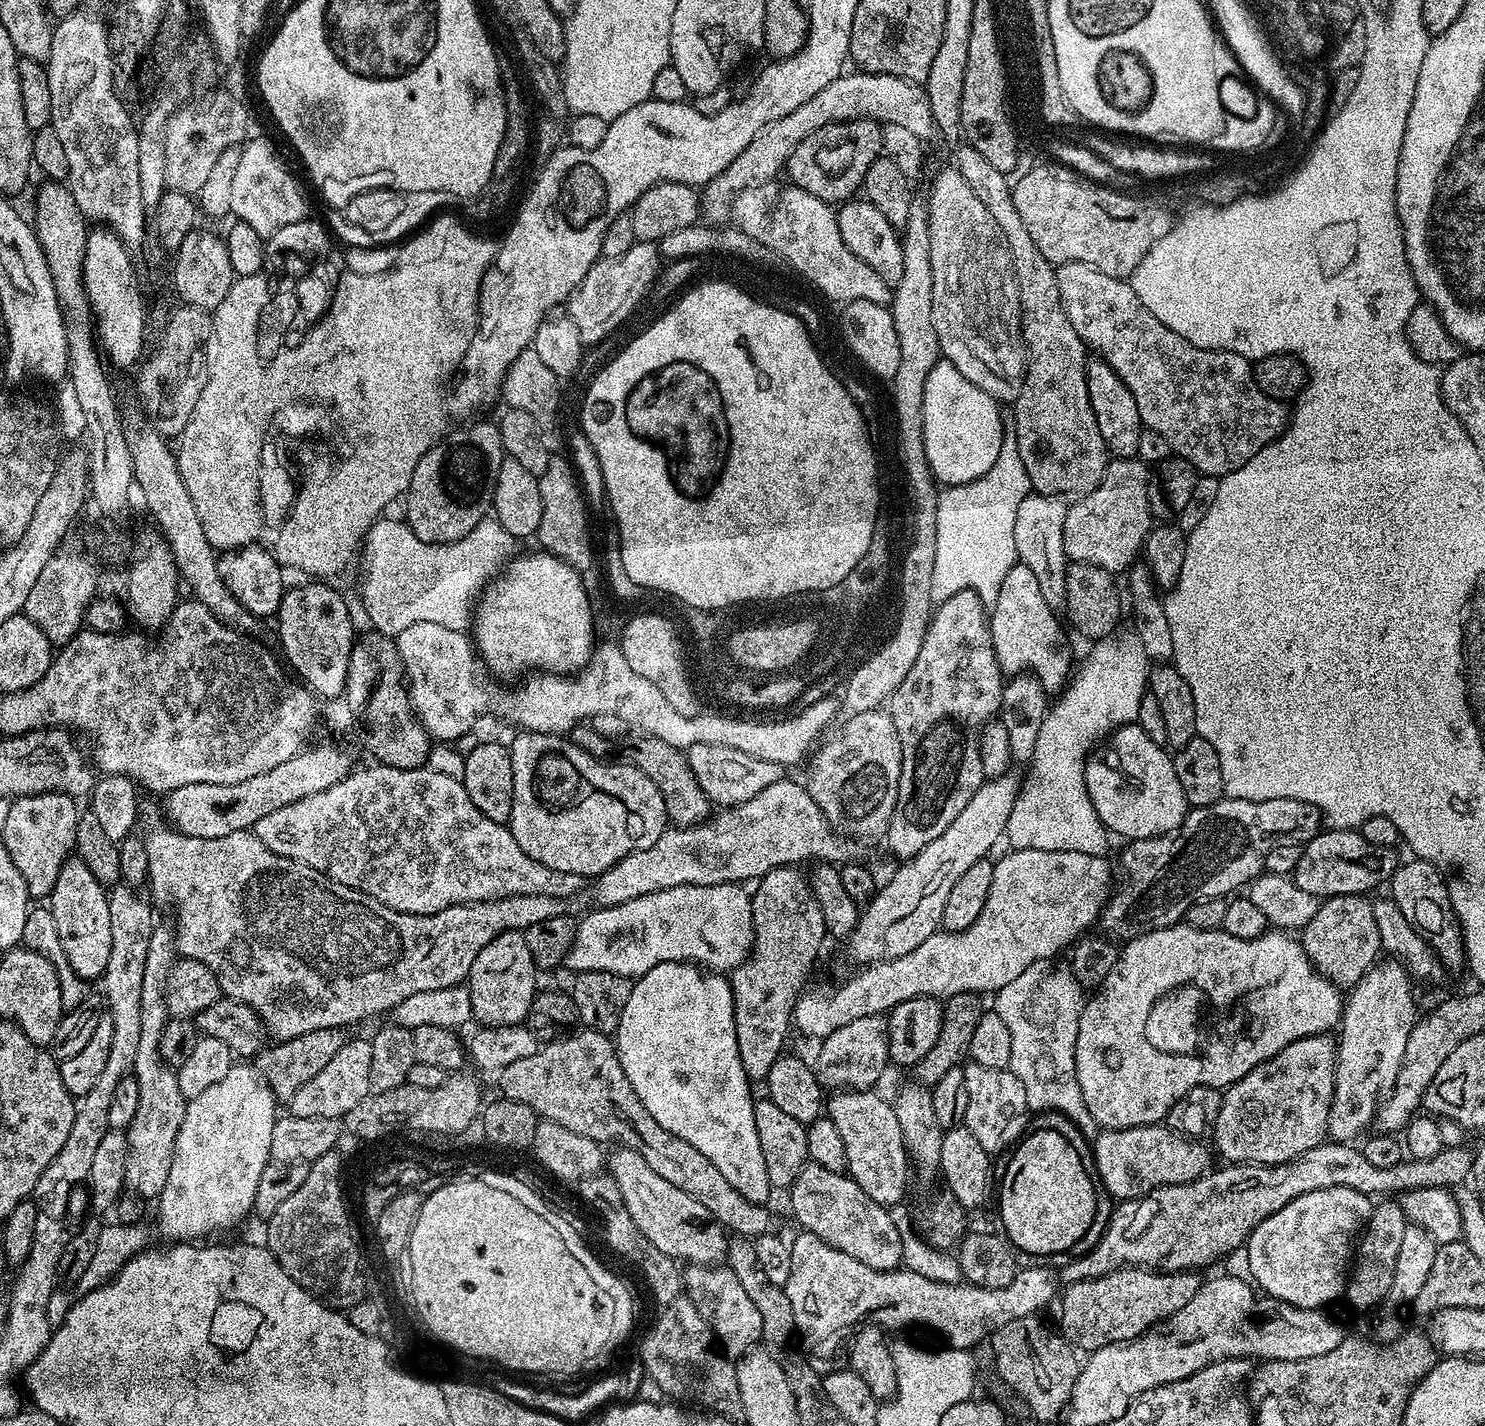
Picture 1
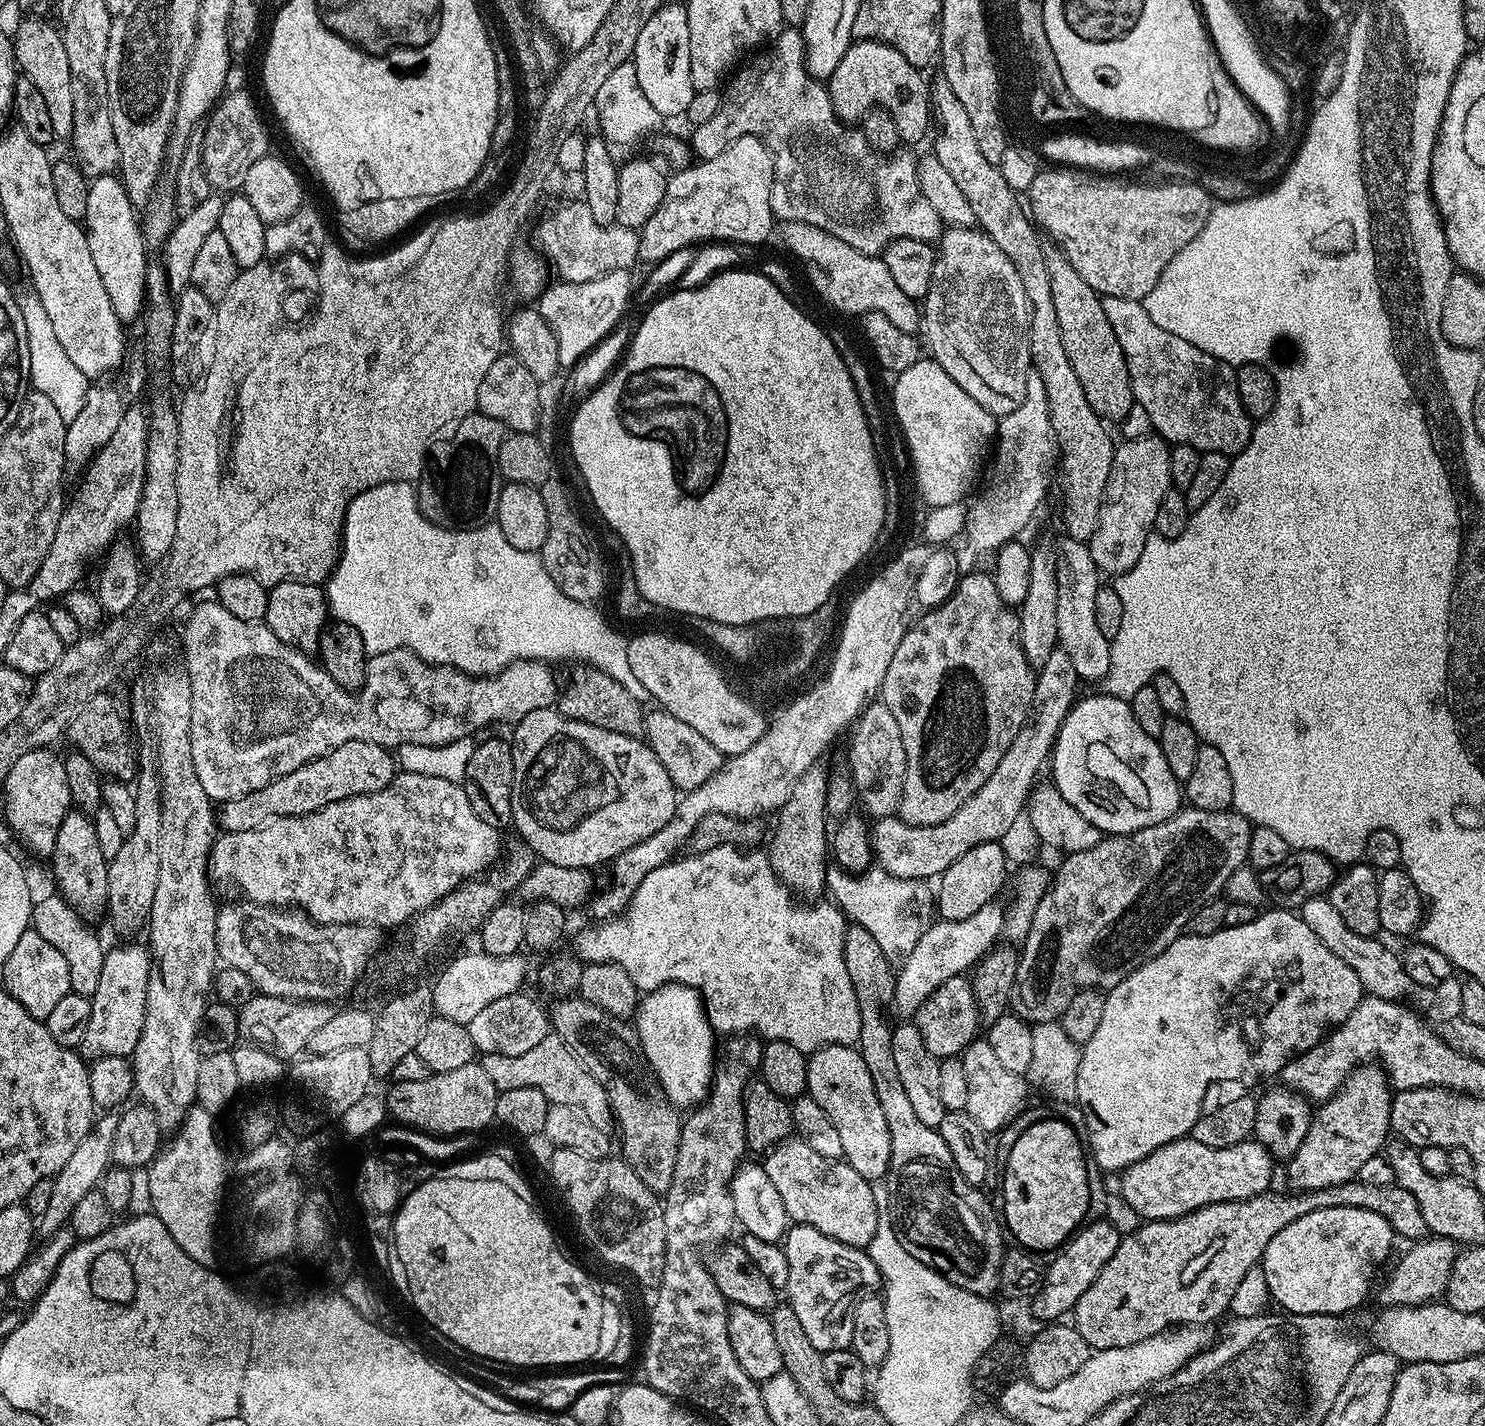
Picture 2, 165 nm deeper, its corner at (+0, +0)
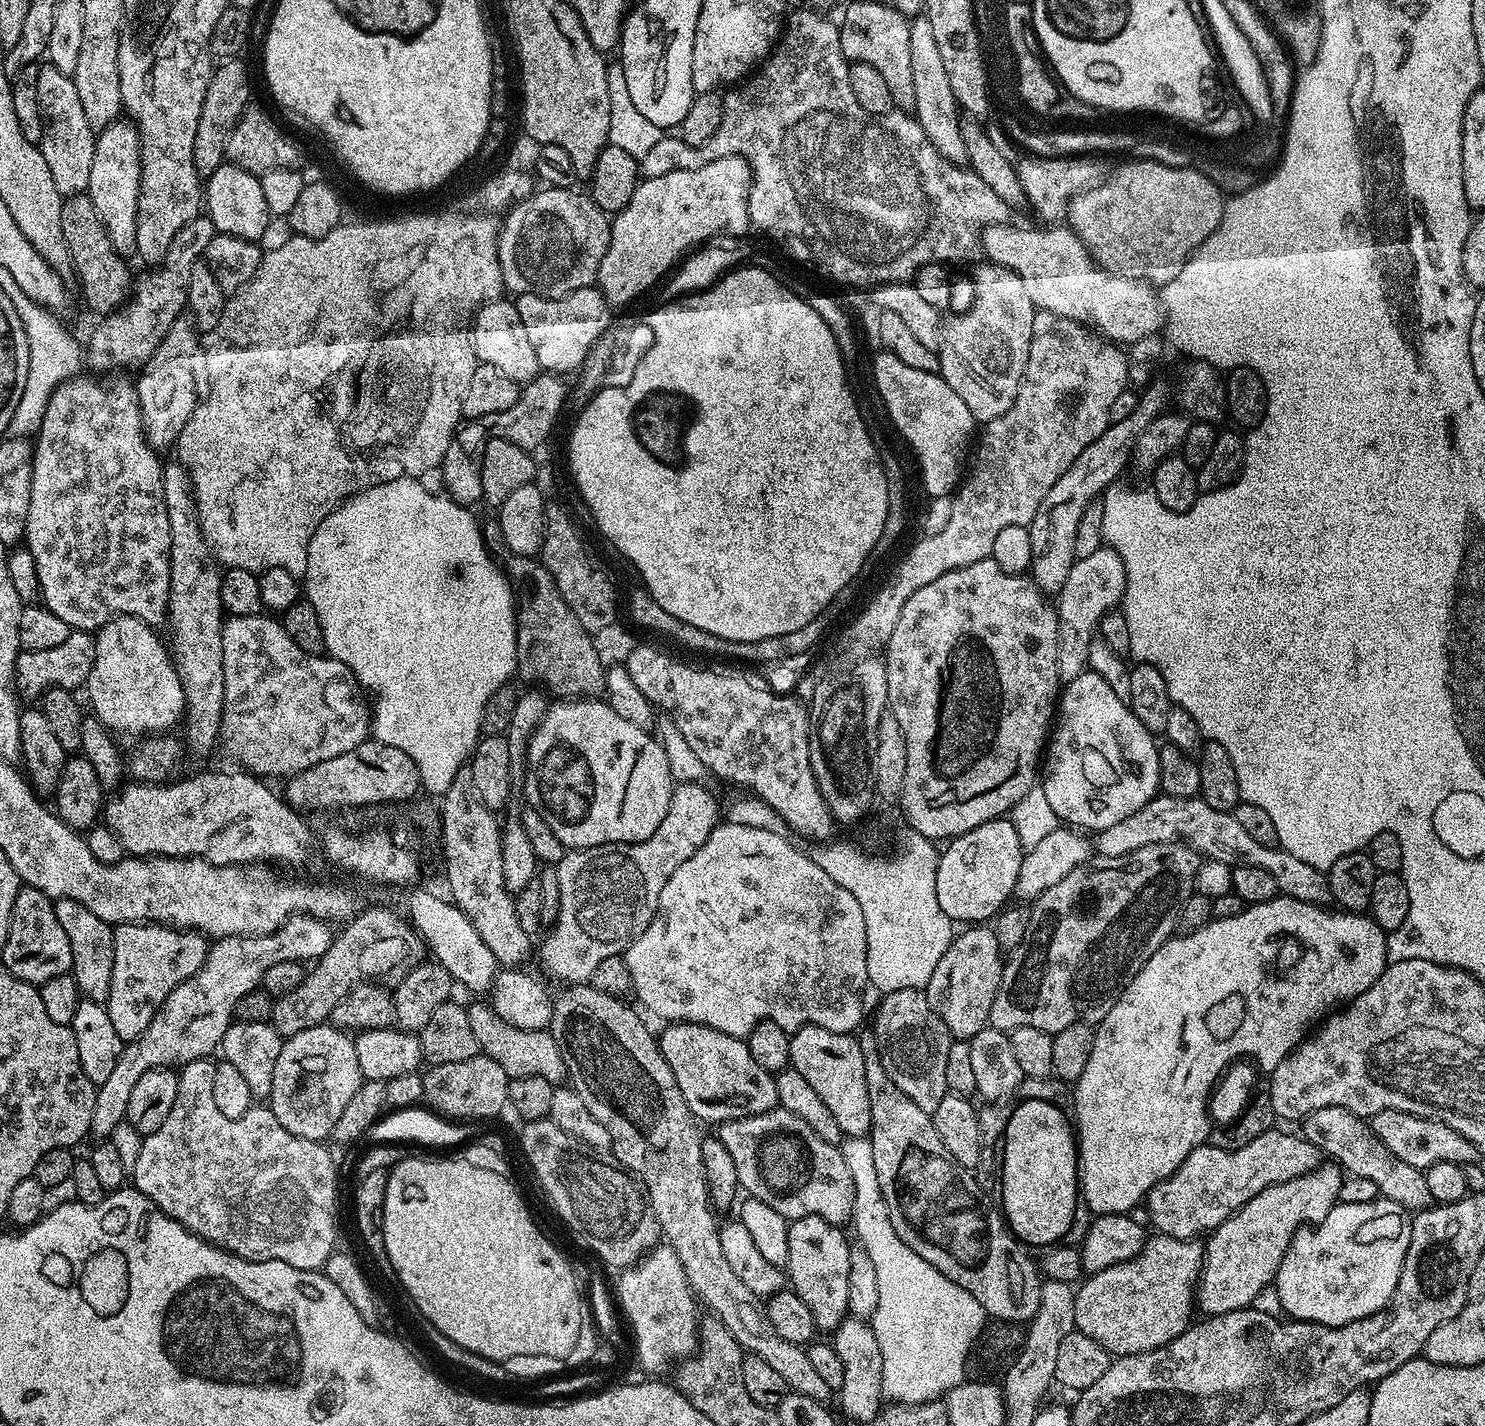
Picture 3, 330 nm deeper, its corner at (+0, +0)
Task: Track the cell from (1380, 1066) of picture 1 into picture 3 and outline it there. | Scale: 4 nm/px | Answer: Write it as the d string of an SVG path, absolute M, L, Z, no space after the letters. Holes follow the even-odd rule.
M1321 1162L1314 1170L1290 1182L1275 1184L1262 1190L1262 1194L1254 1194L1250 1202L1243 1204L1233 1216L1226 1218L1217 1228L1213 1228L1204 1244L1204 1264L1200 1267L1200 1279L1196 1286L1195 1307L1199 1311L1201 1308L1205 1317L1210 1317L1255 1305L1260 1291L1275 1281L1278 1266L1282 1266L1282 1258L1296 1233L1305 1226L1320 1224L1322 1218L1326 1218L1326 1214L1330 1214L1330 1210L1337 1204L1338 1190L1342 1190L1344 1177L1345 1173L1339 1164Z

